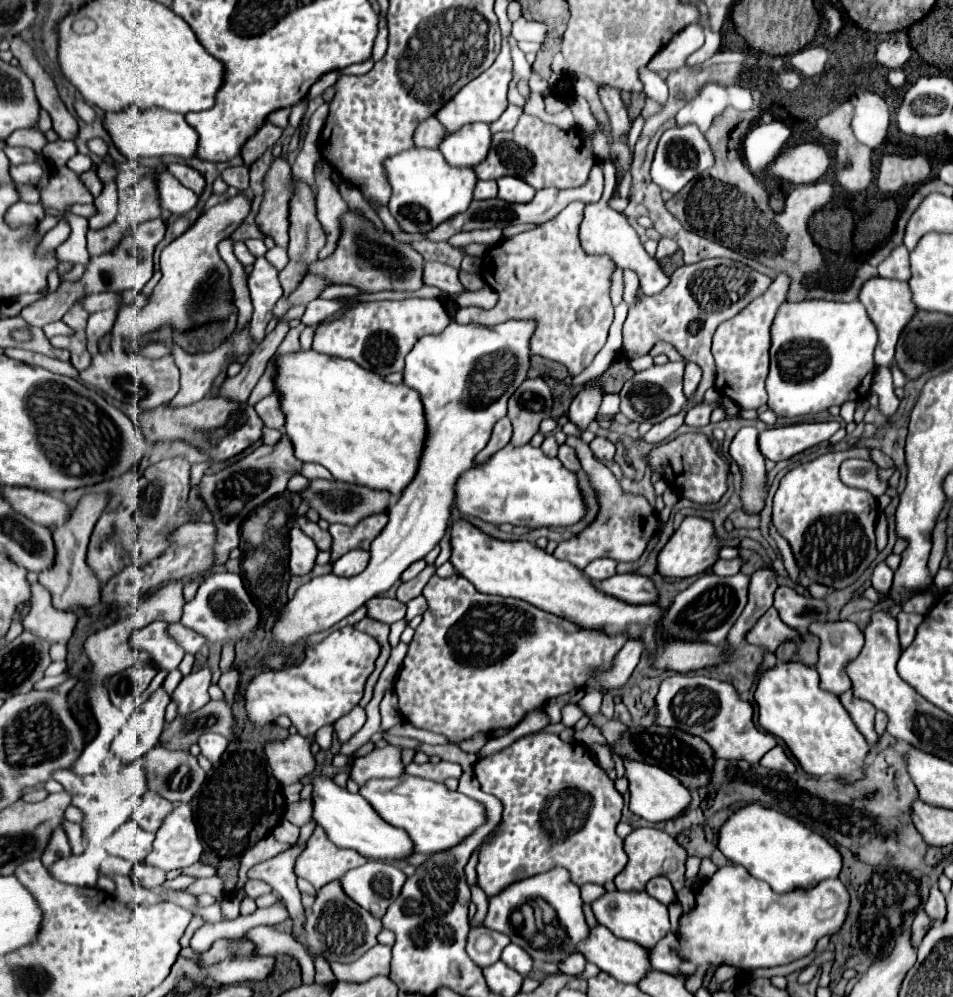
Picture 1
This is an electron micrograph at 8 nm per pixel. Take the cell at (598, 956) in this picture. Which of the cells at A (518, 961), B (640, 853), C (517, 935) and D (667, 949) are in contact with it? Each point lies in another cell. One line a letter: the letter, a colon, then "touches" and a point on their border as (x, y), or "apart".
A: apart
B: apart
C: touches (582, 939)
D: touches (648, 958)

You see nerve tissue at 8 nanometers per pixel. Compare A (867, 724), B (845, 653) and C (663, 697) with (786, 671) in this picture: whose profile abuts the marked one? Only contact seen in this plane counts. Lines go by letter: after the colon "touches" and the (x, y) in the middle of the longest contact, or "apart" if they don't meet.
A: touches (852, 720)
B: touches (821, 686)
C: touches (763, 729)

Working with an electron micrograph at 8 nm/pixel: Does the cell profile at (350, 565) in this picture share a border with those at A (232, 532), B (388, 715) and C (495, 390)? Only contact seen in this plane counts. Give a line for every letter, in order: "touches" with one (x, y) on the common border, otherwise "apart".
A: apart
B: apart
C: touches (358, 573)

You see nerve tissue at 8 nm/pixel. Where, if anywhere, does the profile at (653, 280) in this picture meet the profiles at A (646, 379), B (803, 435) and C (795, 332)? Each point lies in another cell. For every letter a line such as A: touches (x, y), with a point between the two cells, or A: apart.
A: apart
B: apart
C: apart

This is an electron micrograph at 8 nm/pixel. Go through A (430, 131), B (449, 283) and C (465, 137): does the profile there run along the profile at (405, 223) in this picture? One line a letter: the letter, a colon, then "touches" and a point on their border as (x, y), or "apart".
A: touches (425, 147)
B: apart
C: touches (449, 163)

